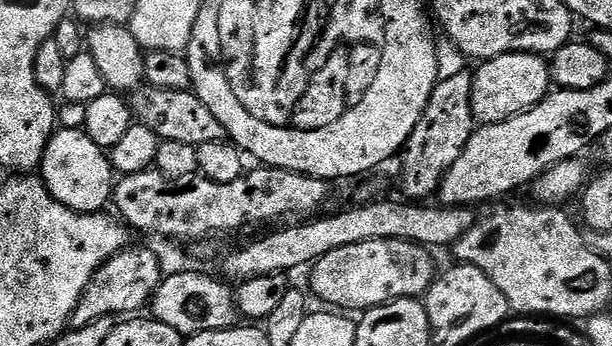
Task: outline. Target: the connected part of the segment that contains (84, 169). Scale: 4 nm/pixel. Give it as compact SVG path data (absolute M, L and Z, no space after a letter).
M82 129L56 130L43 154L41 178L53 198L74 211L99 213L113 199L113 172L108 152L98 147Z

